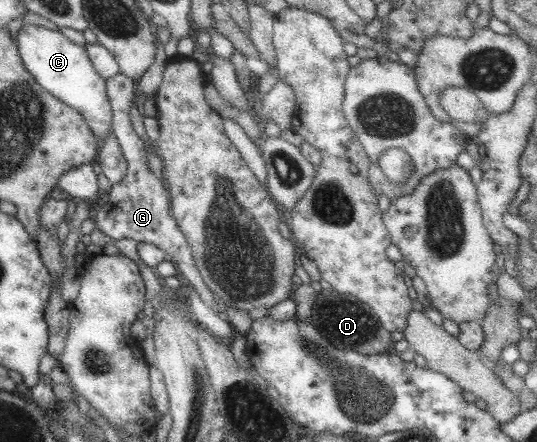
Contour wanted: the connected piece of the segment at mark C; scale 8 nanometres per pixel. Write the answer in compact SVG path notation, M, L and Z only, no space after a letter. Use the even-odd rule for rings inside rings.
M36 24L22 25L16 36L18 54L24 68L35 78L39 87L54 98L77 110L87 122L97 143L111 135L112 111L106 95L106 81L95 71L84 46L69 41L59 30Z

